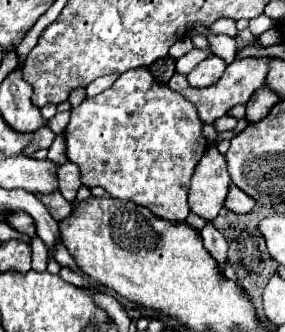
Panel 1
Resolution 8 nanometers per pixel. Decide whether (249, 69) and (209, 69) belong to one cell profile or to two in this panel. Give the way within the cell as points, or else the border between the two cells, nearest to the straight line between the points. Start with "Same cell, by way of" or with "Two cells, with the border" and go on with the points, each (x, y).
Two cells, with the border (187, 76), (191, 87), (209, 87), (209, 85), (213, 85), (214, 82), (221, 78), (221, 75), (228, 66)

